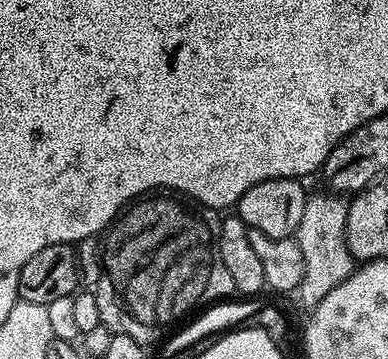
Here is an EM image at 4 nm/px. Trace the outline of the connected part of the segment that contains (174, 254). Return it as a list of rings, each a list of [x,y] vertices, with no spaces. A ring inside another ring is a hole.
[[[150,194],[145,198],[139,198],[129,205],[125,210],[118,213],[114,217],[113,224],[106,229],[104,239],[100,244],[102,253],[102,266],[105,277],[114,286],[115,292],[118,294],[128,316],[136,316],[139,322],[168,322],[171,326],[177,325],[177,320],[181,316],[189,314],[193,308],[201,309],[203,306],[213,305],[215,302],[225,301],[227,298],[235,295],[234,283],[232,282],[232,274],[228,274],[228,270],[224,267],[224,261],[220,258],[220,246],[218,245],[218,225],[220,216],[215,209],[207,208],[197,202],[188,202],[187,197],[181,194]]]

